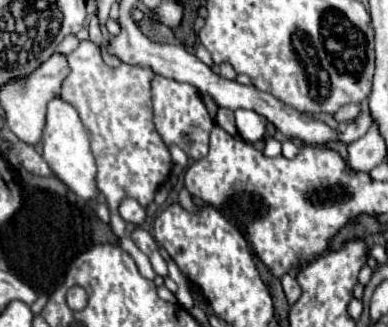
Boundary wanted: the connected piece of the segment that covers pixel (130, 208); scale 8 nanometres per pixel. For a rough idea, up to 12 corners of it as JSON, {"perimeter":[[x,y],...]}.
{"perimeter":[[131,197],[119,205],[119,215],[127,223],[141,225],[145,209]]}

